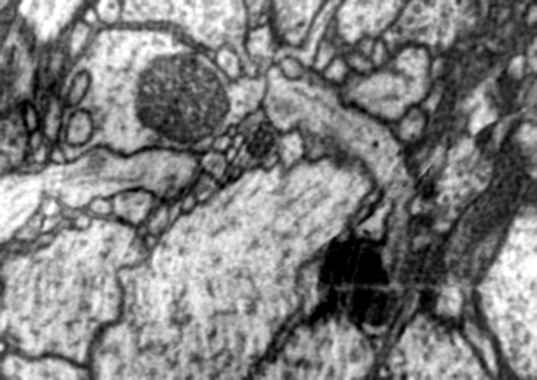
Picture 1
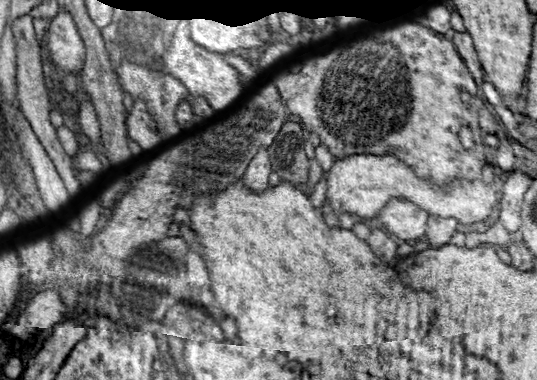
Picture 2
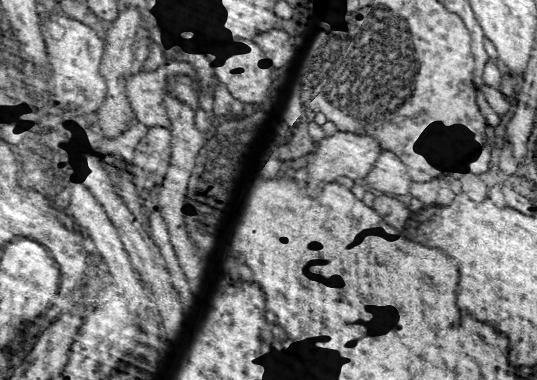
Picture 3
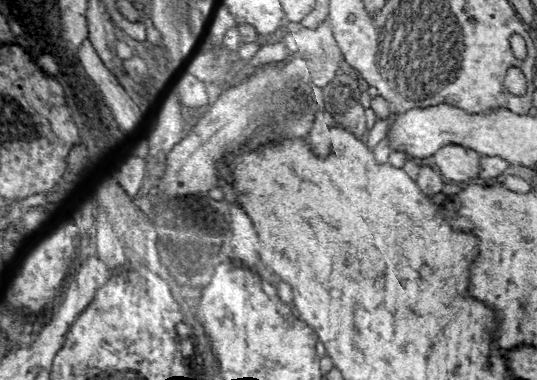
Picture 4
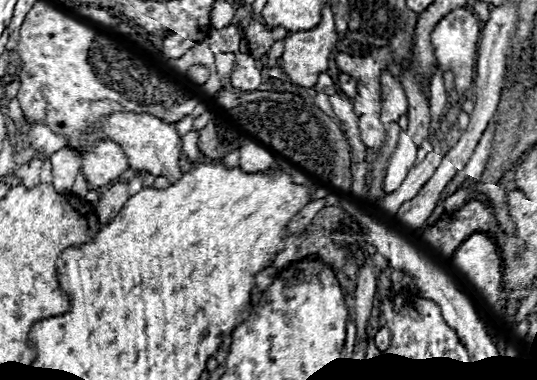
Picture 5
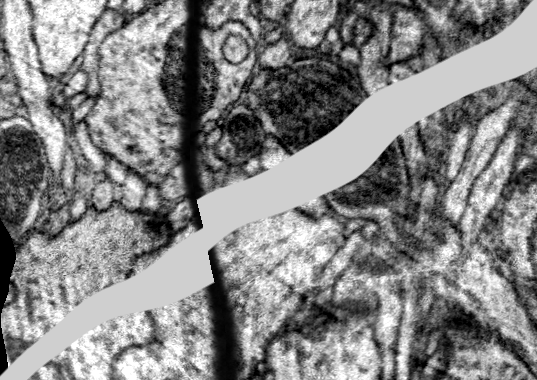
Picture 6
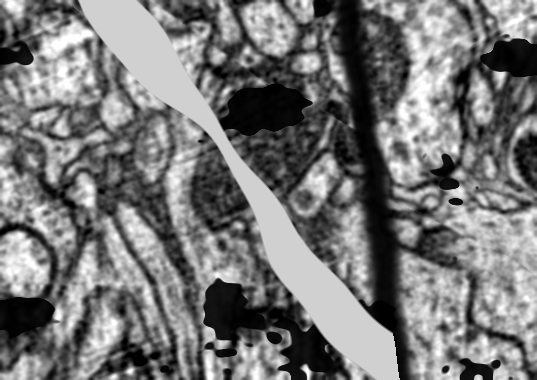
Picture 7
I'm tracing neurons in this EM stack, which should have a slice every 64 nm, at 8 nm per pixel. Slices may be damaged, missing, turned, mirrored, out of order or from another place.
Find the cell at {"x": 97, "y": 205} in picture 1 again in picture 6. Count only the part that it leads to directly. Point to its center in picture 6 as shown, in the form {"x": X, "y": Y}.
{"x": 133, "y": 190}

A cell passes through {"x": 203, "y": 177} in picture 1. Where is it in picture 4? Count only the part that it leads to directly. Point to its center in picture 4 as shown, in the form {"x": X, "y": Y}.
{"x": 383, "y": 151}

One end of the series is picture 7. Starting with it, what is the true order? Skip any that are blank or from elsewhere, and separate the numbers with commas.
7, 3, 6, 5, 2, 4, 1

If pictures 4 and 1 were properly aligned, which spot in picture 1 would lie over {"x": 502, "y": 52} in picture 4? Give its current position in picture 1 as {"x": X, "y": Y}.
{"x": 96, "y": 93}

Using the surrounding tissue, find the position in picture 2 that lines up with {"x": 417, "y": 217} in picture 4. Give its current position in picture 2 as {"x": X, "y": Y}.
{"x": 372, "y": 279}

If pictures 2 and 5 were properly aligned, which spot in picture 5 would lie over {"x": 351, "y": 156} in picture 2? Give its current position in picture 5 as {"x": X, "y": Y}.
{"x": 154, "y": 118}

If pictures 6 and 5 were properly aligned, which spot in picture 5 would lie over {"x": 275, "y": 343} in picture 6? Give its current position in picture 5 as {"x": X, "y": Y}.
{"x": 243, "y": 306}

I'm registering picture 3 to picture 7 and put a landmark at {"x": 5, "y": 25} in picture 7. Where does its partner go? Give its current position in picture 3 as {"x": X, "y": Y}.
{"x": 10, "y": 28}

